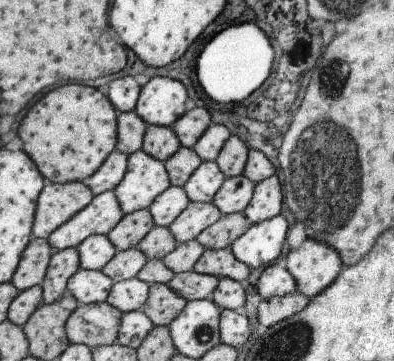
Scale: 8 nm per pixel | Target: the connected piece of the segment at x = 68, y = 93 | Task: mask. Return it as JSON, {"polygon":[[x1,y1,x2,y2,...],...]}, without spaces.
{"polygon":[[64,84,40,98,32,110,20,121,17,136,22,142,21,151,34,162,44,180,54,184,83,181,92,176,104,159,115,150,116,144,116,112,104,94,98,89,88,88,82,84]]}

